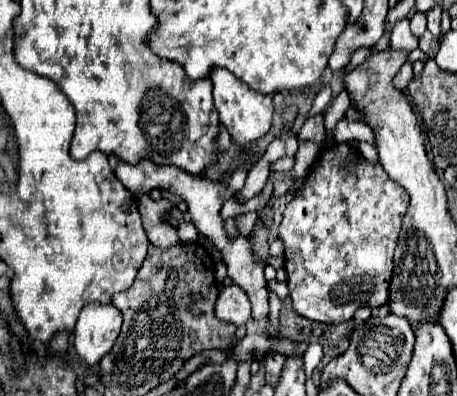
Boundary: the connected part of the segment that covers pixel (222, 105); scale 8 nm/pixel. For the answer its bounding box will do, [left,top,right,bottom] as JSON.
[210,67,272,145]

